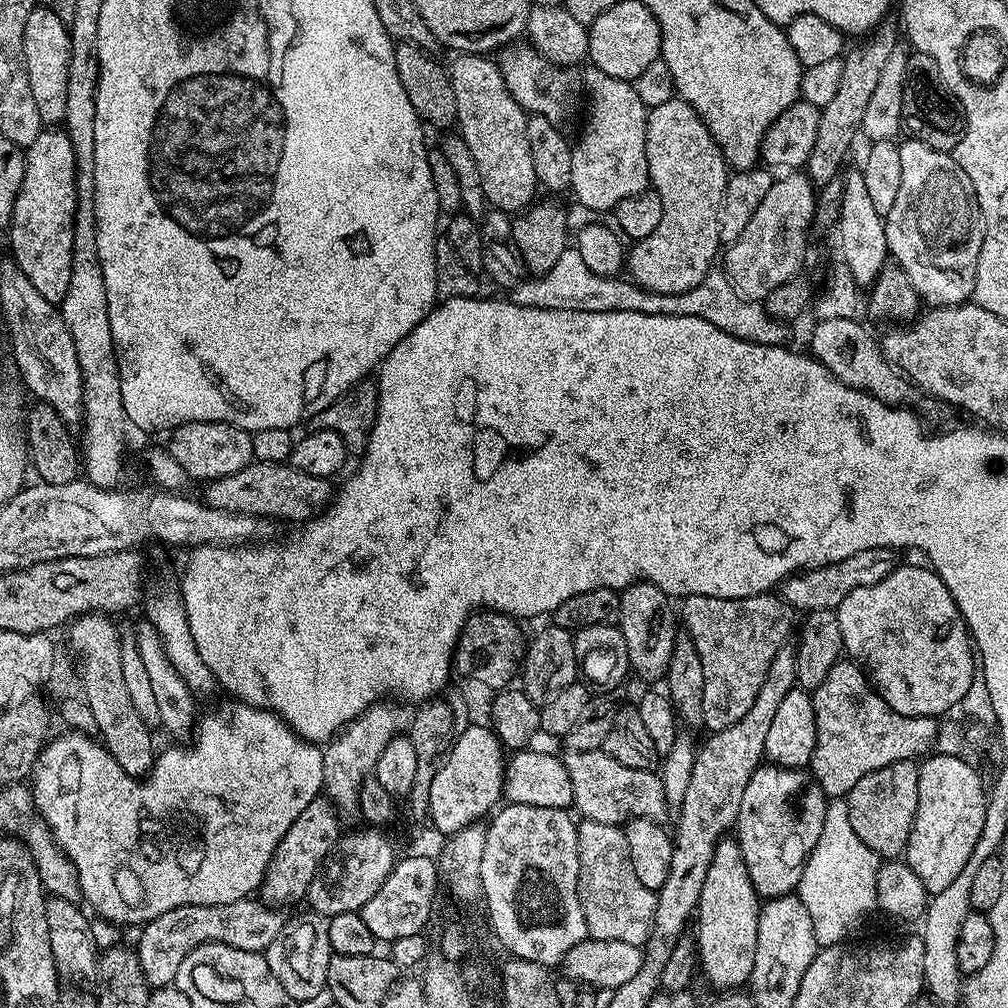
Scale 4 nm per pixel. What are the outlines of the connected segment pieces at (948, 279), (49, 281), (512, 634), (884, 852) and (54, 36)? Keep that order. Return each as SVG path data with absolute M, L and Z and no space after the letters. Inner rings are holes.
M915 138L899 141L902 154L902 182L898 198L887 216L883 217L886 242L891 259L906 270L914 290L925 305L934 308L952 308L972 300L972 291L978 270L978 254L982 254L984 216L974 194L972 180L958 166L952 152L934 150L926 142Z
M41 130L24 153L24 177L14 202L12 227L6 236L12 243L11 259L29 278L46 301L57 306L70 286L70 264L74 258L74 214L76 213L76 159L67 131Z
M477 610L469 616L462 626L456 650L452 654L452 663L457 673L469 676L480 684L485 684L491 690L503 690L517 679L524 663L526 635L519 628L513 617L502 612Z
M899 760L890 762L890 766L882 766L882 770L874 770L866 774L866 778L861 778L852 789L848 791L846 797L848 802L848 813L850 814L850 826L854 826L854 834L874 850L874 854L885 861L903 857L910 830L914 826L914 814L918 810L918 774L920 764L915 760Z
M33 7L30 18L26 18L26 30L22 30L22 46L26 74L30 78L30 94L34 94L41 121L63 121L66 114L66 78L72 49L69 25L64 24L62 18L57 18L51 10Z

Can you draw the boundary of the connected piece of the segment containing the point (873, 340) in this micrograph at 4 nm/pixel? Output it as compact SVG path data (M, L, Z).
M830 318L821 319L812 332L811 355L825 364L836 379L852 388L860 388L868 395L893 406L915 405L918 389L896 365L884 357L879 339L859 319Z

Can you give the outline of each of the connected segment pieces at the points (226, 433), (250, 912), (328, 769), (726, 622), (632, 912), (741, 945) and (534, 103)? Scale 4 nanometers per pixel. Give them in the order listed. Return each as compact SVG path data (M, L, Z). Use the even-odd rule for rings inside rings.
M190 422L180 428L172 429L172 441L166 444L174 462L182 466L185 477L203 482L211 482L218 478L226 478L230 474L238 474L245 466L253 463L252 433L233 424L222 422Z
M256 898L229 904L191 904L175 908L143 925L140 944L135 945L142 972L152 988L166 988L175 981L182 958L203 944L225 944L238 950L263 953L286 927L285 913Z
M388 700L373 704L362 715L356 716L323 749L323 791L341 815L348 817L359 811L361 785L375 771L386 746L407 729L407 717L404 718L398 707L400 706L397 703Z
M776 594L737 600L686 596L683 597L681 604L684 605L681 608L679 605L678 616L682 621L683 631L687 632L690 638L694 638L698 658L702 658L702 674L706 678L706 686L702 686L703 727L708 728L709 733L726 730L726 726L734 726L738 718L746 718L746 710L754 706L754 698L758 698L758 690L762 690L762 682L766 682L766 670L770 670L770 662L774 662L774 654L778 654L778 650L785 647L793 635L794 609Z
M581 819L576 833L580 863L578 894L589 937L593 940L628 942L643 946L654 922L656 893L642 886L638 874L634 874L624 828L606 822Z
M725 838L710 858L706 882L694 913L694 944L698 949L698 968L716 990L740 990L754 970L754 950L758 950L758 914L762 900L757 896L735 839Z
M513 42L499 49L498 63L514 102L518 102L525 113L546 118L546 122L553 124L558 131L571 133L576 124L576 111L582 108L582 84L575 71L552 64L524 42ZM532 84L536 87L536 96L532 96Z

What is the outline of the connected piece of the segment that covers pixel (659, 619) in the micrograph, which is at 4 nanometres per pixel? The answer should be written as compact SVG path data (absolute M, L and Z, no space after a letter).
M647 582L634 583L620 592L622 614L618 627L622 638L626 638L628 667L633 677L660 681L667 677L670 654L678 631L678 620L672 604L673 601L662 589Z

